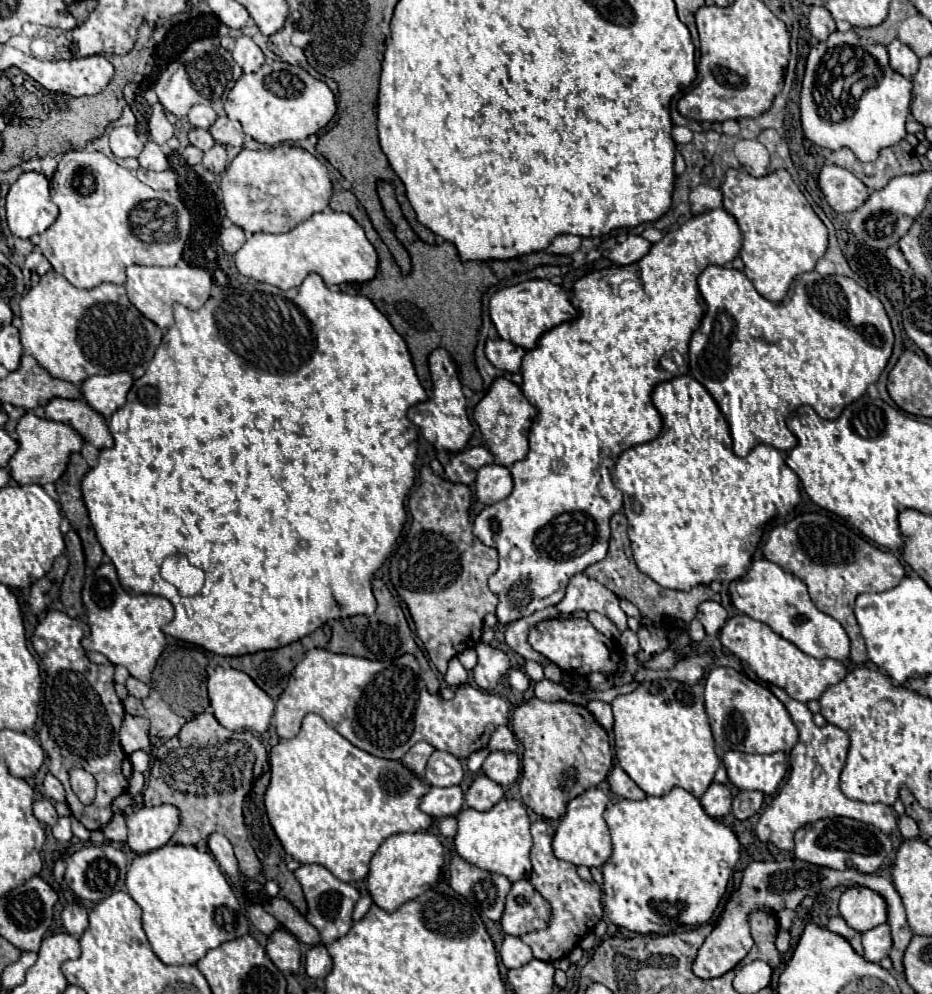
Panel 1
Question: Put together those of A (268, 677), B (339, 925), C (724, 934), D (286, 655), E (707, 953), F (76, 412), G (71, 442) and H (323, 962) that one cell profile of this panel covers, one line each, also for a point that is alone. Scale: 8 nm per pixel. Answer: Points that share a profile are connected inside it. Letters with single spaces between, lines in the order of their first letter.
A D
B
C E
F
G
H

